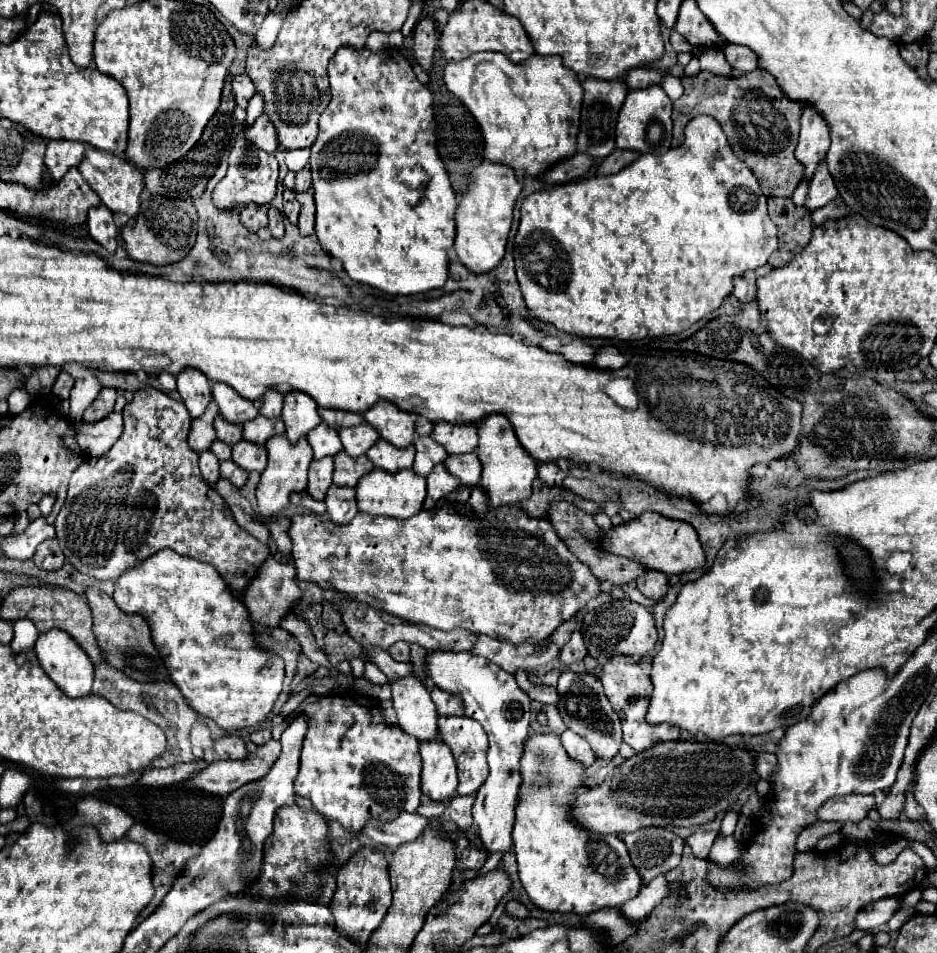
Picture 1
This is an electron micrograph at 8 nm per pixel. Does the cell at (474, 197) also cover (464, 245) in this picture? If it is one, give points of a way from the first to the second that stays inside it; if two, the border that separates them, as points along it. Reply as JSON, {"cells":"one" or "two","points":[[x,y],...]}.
{"cells":"one","points":[[462,243]]}

